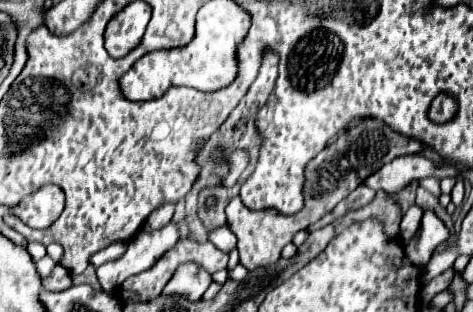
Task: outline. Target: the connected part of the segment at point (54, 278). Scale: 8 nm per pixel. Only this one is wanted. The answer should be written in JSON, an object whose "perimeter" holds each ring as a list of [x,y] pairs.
{"perimeter":[[[56,266],[56,268],[50,272],[50,276],[42,278],[42,284],[44,284],[46,290],[58,292],[58,290],[66,290],[66,288],[70,288],[70,286],[72,286],[72,278],[70,278],[70,274],[68,274],[64,268]]]}

